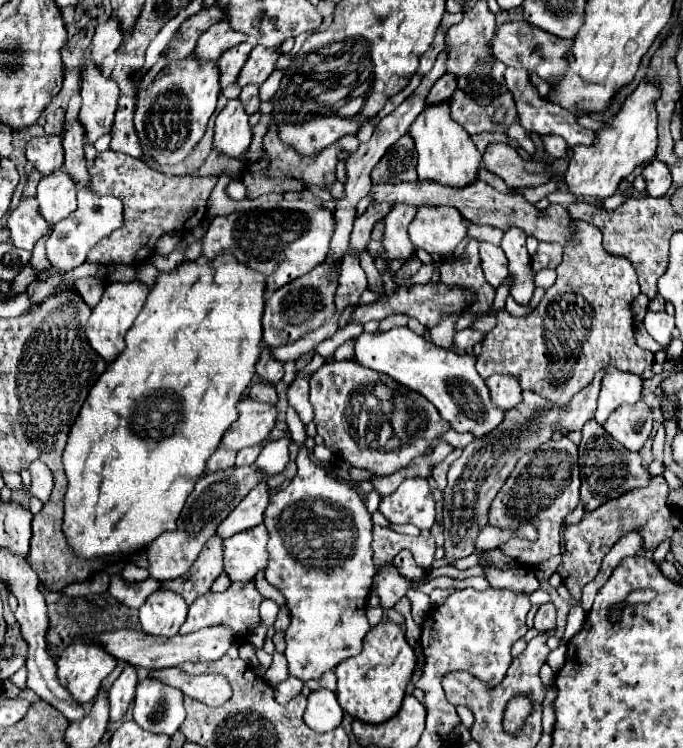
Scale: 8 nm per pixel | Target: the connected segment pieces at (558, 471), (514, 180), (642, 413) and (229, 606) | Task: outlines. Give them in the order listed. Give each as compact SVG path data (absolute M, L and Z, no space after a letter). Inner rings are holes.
M561 438L557 442L549 440L535 452L525 454L505 480L495 500L491 502L489 524L501 530L515 532L517 528L529 522L537 530L537 540L531 542L515 534L511 536L511 540L501 544L499 550L523 568L537 568L541 562L549 560L551 556L557 556L561 552L559 546L561 522L579 504L579 486L581 478L577 464L577 444L573 444L569 438Z
M493 142L483 152L483 166L505 180L509 188L527 188L545 184L551 172L537 160L523 160L509 144Z
M645 402L621 404L605 420L603 428L625 448L639 452L653 428L653 412Z
M247 580L247 582L231 582L231 586L225 592L207 592L203 596L199 596L191 606L189 606L189 614L187 620L183 622L179 634L189 634L201 628L209 628L209 626L229 626L233 630L233 634L241 640L247 642L249 636L253 634L253 630L259 626L259 606L263 602L263 594L257 590L255 580Z

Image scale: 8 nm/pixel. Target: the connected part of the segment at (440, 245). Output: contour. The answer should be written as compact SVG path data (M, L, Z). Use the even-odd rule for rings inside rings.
M419 206L415 220L409 224L411 242L429 254L453 254L467 238L469 222L451 206Z

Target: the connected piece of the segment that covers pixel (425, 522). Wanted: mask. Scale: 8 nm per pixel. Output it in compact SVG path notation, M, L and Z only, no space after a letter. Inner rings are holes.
M407 478L387 498L383 498L379 512L391 524L413 524L419 530L429 530L435 522L435 502L427 480Z

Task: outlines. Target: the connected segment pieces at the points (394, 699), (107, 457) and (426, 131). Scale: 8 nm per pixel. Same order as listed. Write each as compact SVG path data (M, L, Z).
M381 622L373 626L363 638L361 654L357 654L355 658L347 658L335 666L337 700L341 708L353 718L369 724L381 724L399 712L413 670L415 654L405 640L403 628L393 622Z
M221 252L213 260L207 260L201 256L199 260L193 262L183 262L171 272L159 272L155 278L155 284L149 292L149 298L135 318L133 326L125 334L125 344L127 348L107 366L107 372L99 378L99 384L91 388L91 396L87 398L87 404L83 404L79 420L73 424L69 432L69 440L63 452L63 466L65 474L69 480L69 488L65 494L65 518L63 518L63 532L67 536L67 542L71 548L77 552L77 556L83 558L109 558L115 560L121 554L137 548L145 548L151 544L161 532L165 530L175 530L175 522L179 518L179 512L191 494L197 478L205 472L205 464L209 456L217 450L221 436L225 430L237 420L237 408L235 404L241 400L241 394L249 388L253 376L255 376L255 364L261 356L263 350L263 328L261 328L261 318L265 310L265 276L247 264L239 262L231 252Z
M447 100L439 104L427 104L425 110L419 114L419 118L411 124L409 134L413 136L415 148L419 152L419 164L417 164L419 180L429 178L453 186L463 186L475 180L477 170L481 166L481 152L475 148L465 128L451 118L451 108Z

